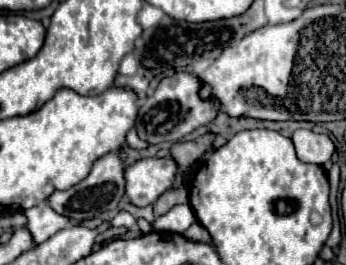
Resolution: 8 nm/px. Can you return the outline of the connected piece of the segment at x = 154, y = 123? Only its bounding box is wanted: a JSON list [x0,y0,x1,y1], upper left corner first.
[135,73,221,145]

